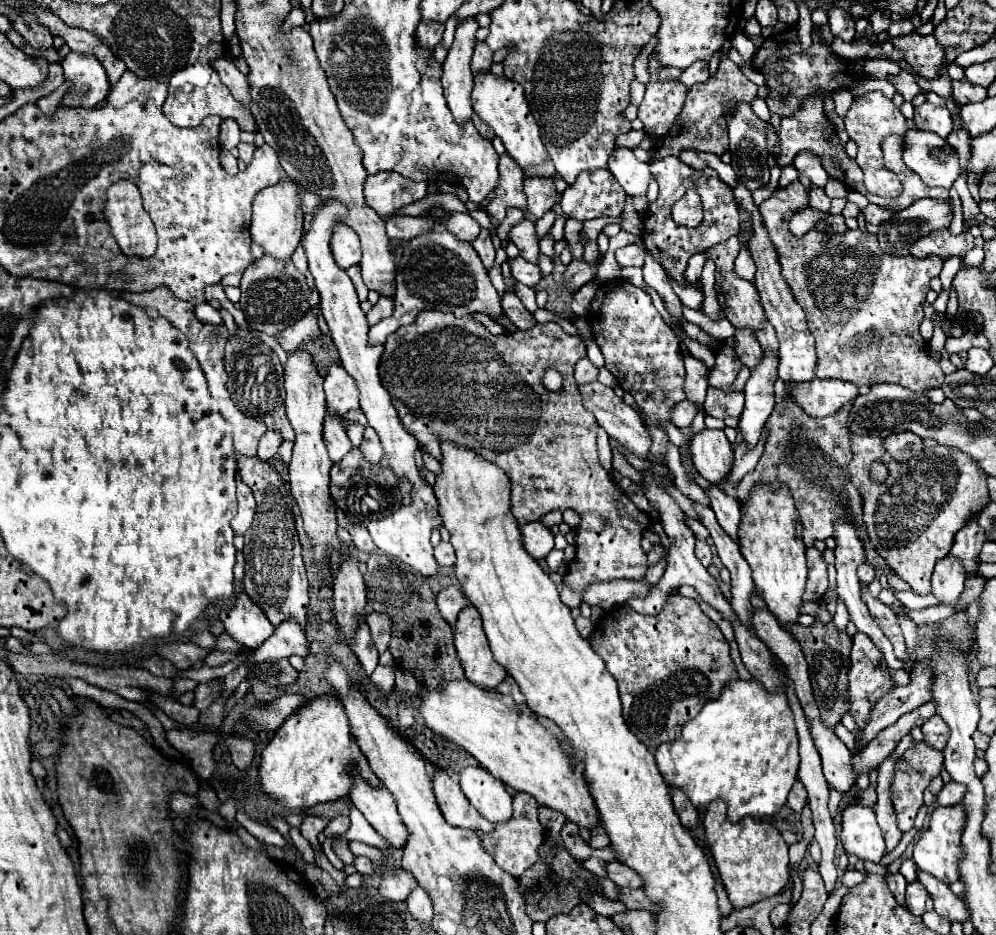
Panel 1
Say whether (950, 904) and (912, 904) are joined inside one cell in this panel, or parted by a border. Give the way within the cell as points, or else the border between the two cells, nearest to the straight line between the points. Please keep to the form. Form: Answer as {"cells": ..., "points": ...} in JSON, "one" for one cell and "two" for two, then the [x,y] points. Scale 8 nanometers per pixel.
{"cells":"two","points":[[918,880],[923,884],[923,887],[925,887],[925,889],[929,892],[930,898],[933,900],[934,903],[934,910]]}

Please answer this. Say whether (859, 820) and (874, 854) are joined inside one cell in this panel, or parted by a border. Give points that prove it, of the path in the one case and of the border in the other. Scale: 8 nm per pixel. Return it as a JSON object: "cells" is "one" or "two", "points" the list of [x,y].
{"cells":"one","points":[[873,853]]}

